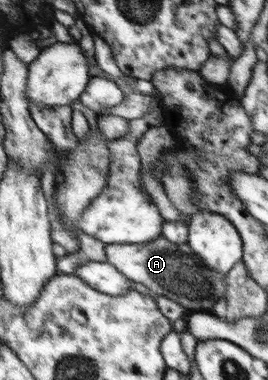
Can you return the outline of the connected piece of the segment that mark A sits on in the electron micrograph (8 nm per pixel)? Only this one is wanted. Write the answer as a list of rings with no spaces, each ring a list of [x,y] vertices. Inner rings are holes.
[[[163,235],[145,244],[103,245],[104,260],[112,264],[129,280],[139,282],[156,292],[181,304],[185,309],[212,312],[217,300],[226,295],[226,274],[209,268],[204,259],[188,244],[177,245]]]

